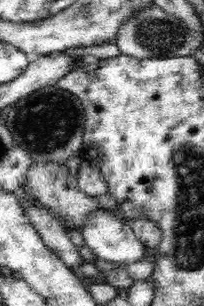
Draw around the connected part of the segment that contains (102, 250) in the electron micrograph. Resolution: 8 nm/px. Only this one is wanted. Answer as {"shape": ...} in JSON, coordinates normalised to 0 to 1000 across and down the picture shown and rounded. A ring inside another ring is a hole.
{"shape":[[[475,690],[402,739],[412,797],[475,843],[657,863],[716,843],[716,804],[662,775],[637,722],[539,690]]]}

